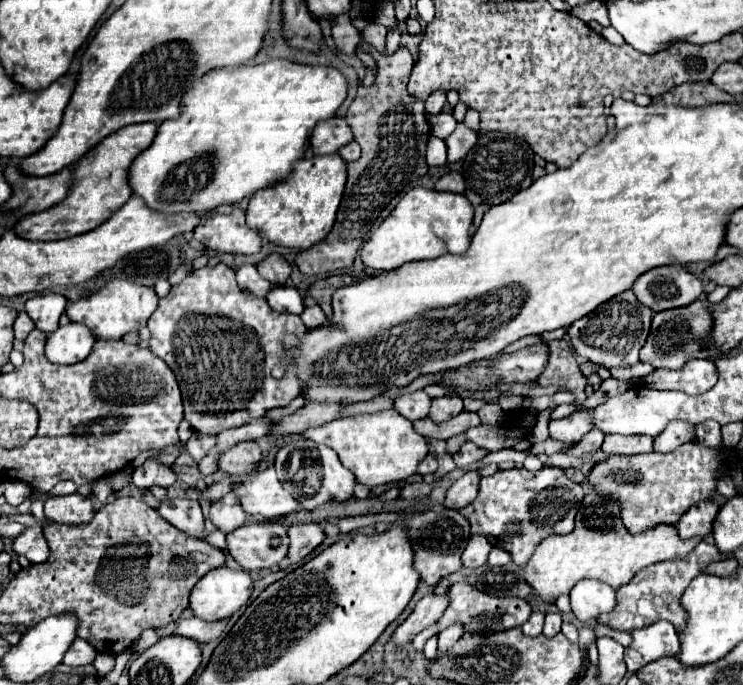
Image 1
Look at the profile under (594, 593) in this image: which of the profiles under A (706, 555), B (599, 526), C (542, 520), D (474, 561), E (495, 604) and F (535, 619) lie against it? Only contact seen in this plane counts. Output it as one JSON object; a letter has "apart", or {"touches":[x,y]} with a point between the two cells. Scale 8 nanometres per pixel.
{"A":{"touches":[609,611]},"B":{"touches":[594,579]},"C":"apart","D":"apart","E":"apart","F":"apart"}

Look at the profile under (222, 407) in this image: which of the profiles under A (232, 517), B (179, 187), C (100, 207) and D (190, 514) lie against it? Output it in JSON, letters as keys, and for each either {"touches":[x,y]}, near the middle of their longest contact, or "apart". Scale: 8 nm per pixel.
{"A":"apart","B":"apart","C":"apart","D":"apart"}

